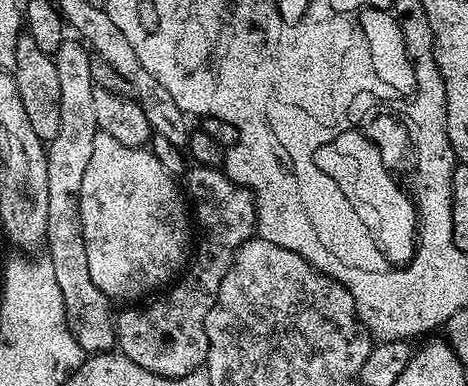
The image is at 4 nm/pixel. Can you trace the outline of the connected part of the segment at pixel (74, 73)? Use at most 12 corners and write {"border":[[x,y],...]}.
{"border":[[53,53],[61,125],[47,145],[46,252],[85,353],[115,345],[112,302],[82,236],[99,132],[91,53]]}

